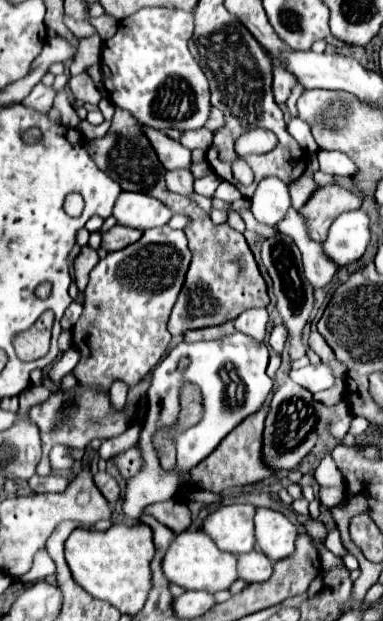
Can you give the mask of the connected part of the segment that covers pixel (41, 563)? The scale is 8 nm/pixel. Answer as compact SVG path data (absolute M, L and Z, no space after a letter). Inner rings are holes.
M42 550L36 558L34 558L34 568L22 576L20 580L22 582L34 582L34 580L40 580L40 578L46 578L50 574L56 574L56 564L52 562L52 558L48 556L46 550Z

